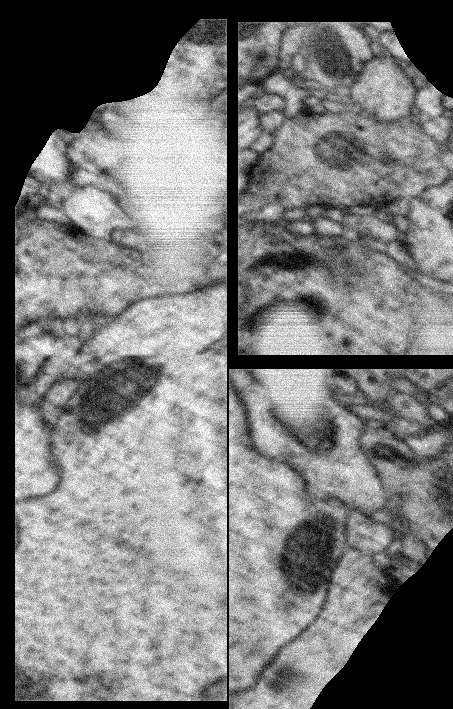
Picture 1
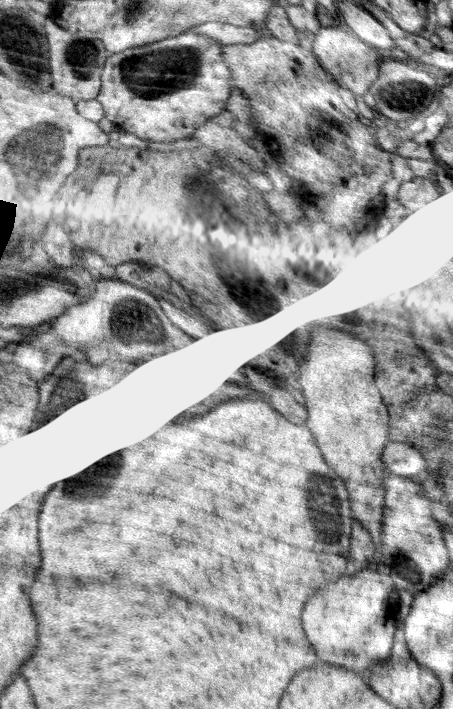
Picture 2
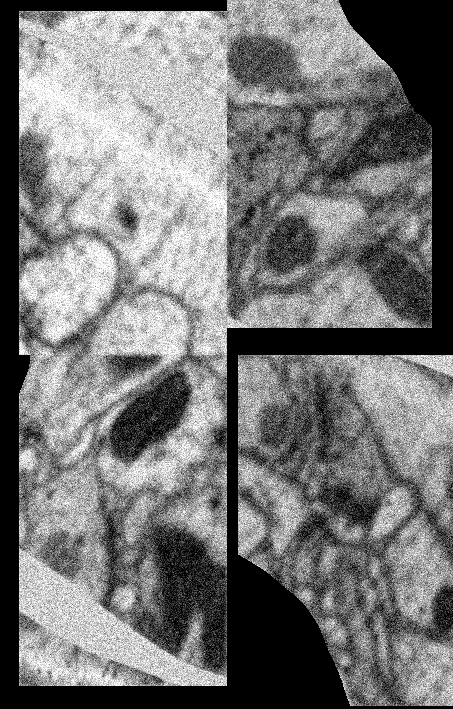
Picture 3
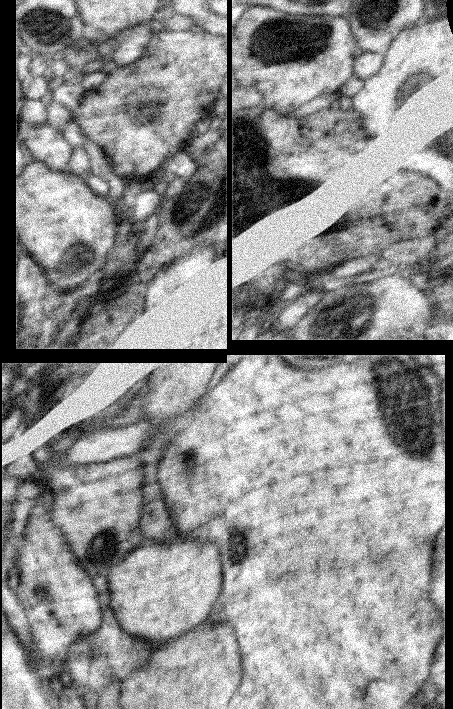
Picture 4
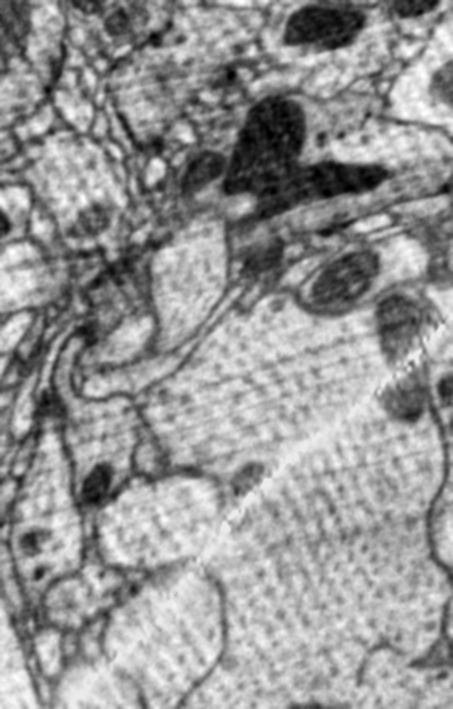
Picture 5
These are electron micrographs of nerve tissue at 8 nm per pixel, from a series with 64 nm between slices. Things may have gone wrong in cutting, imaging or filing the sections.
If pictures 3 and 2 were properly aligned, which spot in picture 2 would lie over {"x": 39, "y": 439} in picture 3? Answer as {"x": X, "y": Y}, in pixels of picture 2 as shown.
{"x": 274, "y": 0}

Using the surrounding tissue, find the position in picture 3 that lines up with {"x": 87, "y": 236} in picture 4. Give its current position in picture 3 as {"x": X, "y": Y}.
{"x": 268, "y": 391}

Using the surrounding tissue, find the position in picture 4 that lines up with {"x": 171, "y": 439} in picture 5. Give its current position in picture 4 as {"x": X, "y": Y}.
{"x": 185, "y": 494}

